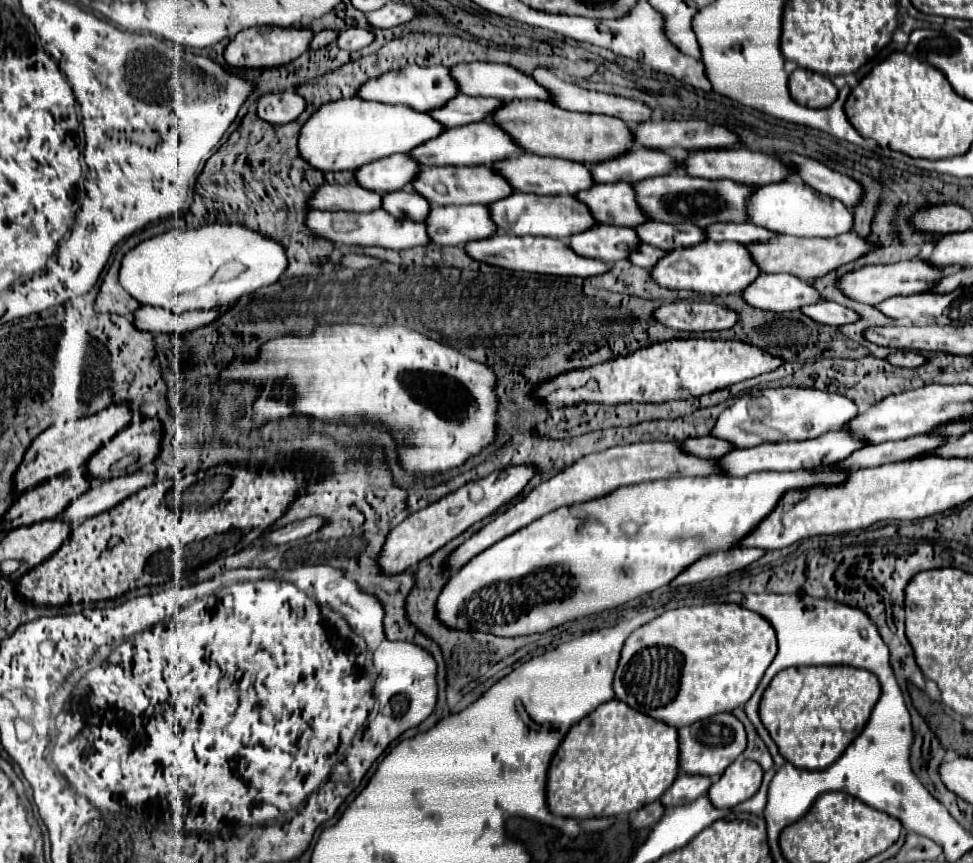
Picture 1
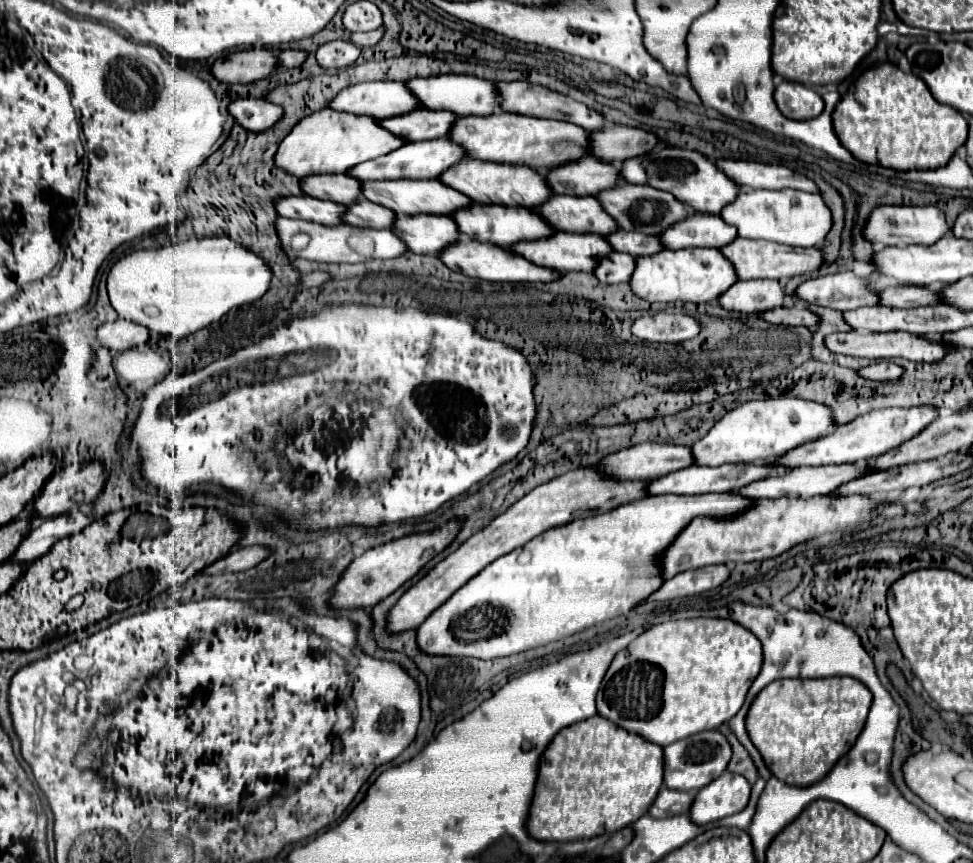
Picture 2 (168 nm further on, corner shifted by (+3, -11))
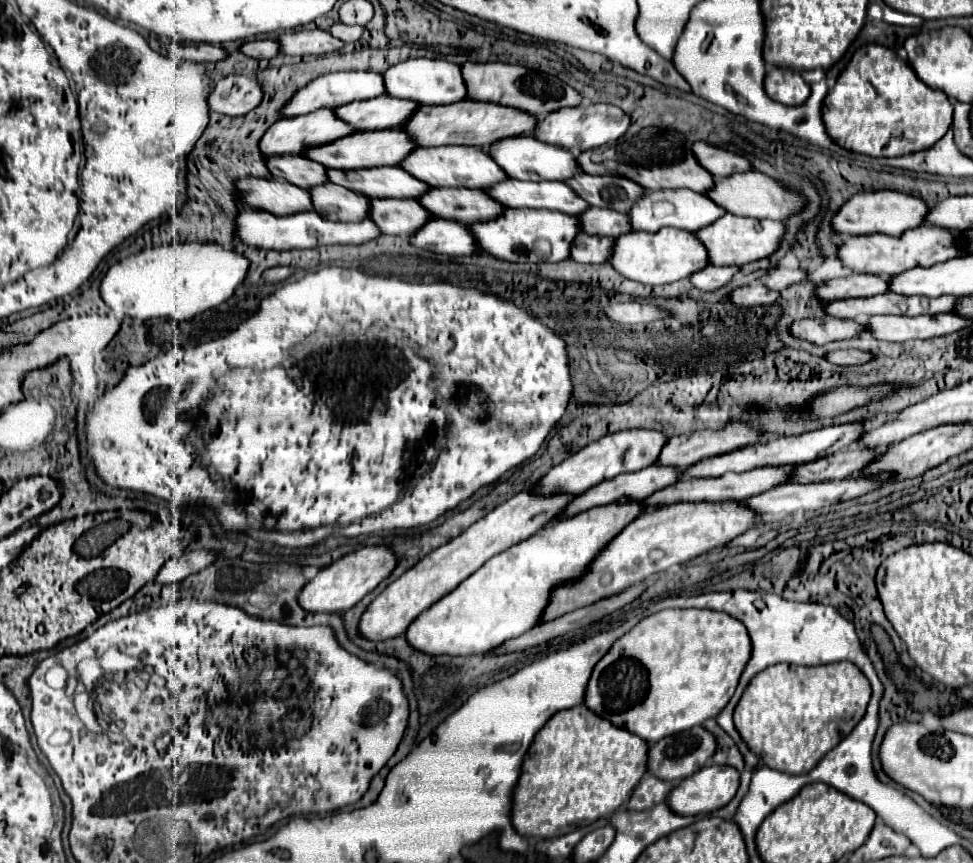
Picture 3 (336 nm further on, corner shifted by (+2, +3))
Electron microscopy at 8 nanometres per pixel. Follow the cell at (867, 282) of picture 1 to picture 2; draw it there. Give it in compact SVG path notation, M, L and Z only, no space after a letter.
M838 272L806 280L796 288L796 296L808 304L826 306L840 312L878 304L876 292L870 292L866 288L866 280L858 278L854 272Z

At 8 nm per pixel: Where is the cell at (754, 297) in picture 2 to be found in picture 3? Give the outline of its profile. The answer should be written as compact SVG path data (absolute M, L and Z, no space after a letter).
M707 266L707 268L703 268L703 272L697 272L695 276L691 276L691 284L697 286L699 290L715 292L715 290L727 286L737 272L739 272L739 268L735 268L735 266Z

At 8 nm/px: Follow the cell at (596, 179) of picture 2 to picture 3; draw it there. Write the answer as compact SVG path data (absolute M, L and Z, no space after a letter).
M521 136L519 140L503 140L503 144L495 144L495 148L489 152L491 156L495 156L495 160L499 160L499 166L505 168L507 175L515 180L565 182L575 176L575 172L579 172L577 158L569 150L559 148L555 144L543 144L541 140L529 136Z

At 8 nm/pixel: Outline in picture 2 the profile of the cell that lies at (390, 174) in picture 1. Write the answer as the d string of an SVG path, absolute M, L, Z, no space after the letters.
M346 174L310 176L310 178L302 178L300 182L302 182L304 194L320 200L330 200L330 202L350 206L352 202L358 202L358 198L362 198L362 192L360 192L362 182Z

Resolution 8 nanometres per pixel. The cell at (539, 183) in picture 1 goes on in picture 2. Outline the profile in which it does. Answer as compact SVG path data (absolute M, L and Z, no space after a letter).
M462 159L458 166L452 166L438 178L442 184L458 190L460 194L466 194L472 202L478 204L504 204L504 206L530 206L538 208L544 204L552 194L542 174L536 170L530 170L528 166L506 166L496 162L483 161L478 159Z

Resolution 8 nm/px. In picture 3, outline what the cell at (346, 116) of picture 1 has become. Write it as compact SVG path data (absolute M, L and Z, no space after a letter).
M319 108L311 114L301 114L301 116L291 116L291 118L281 118L279 122L275 122L265 136L259 142L259 148L265 156L285 156L285 154L301 154L307 148L315 148L315 146L325 146L331 144L339 138L351 136L355 134L357 128L347 124L345 120L337 118L335 108Z

